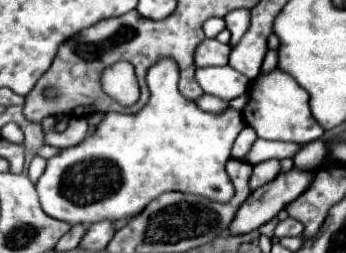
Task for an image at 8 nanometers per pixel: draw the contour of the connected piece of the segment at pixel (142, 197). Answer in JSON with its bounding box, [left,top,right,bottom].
[36,57,246,225]

